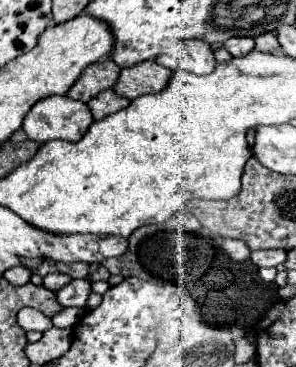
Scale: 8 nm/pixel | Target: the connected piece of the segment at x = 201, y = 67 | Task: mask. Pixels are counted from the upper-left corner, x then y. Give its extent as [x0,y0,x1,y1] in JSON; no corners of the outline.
[170,40,216,74]

